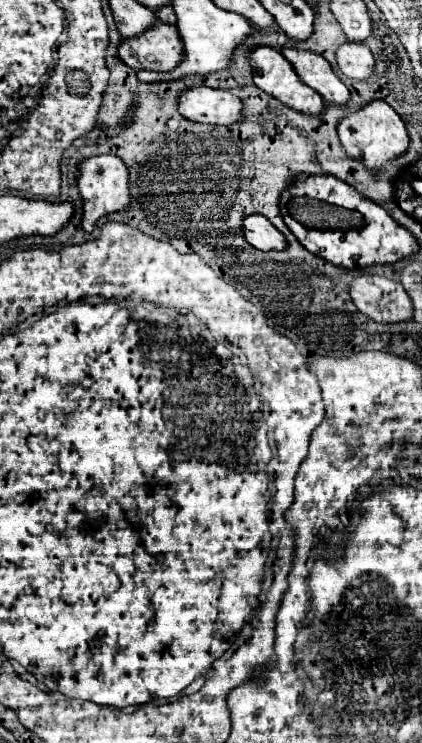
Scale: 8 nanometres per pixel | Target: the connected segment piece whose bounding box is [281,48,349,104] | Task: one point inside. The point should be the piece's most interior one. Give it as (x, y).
(313, 69)

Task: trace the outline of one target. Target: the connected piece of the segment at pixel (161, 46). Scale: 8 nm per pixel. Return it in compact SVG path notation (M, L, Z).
M163 6L155 10L155 22L149 30L139 36L123 38L117 48L119 58L133 70L155 70L155 72L169 72L183 60L183 44L179 40L179 32L175 28L175 12L171 6Z

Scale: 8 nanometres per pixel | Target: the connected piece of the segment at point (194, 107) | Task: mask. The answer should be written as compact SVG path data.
M205 84L191 86L179 94L177 110L183 118L205 124L235 124L241 120L241 100L227 90Z

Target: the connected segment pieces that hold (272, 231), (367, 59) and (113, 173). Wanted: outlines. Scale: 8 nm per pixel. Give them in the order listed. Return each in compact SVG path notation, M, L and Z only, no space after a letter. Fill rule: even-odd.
M249 214L249 216L245 216L243 222L241 222L241 234L257 250L263 250L263 252L285 250L285 238L261 214Z
M345 42L339 46L335 56L337 56L337 64L339 64L341 72L349 78L361 80L361 78L367 78L369 74L373 74L373 70L375 70L373 54L365 44Z
M101 154L101 156L89 156L79 162L79 176L77 176L77 186L83 198L83 218L81 218L81 228L85 232L93 232L95 222L103 214L119 212L125 210L129 204L129 182L127 182L127 166L123 164L121 158L111 156L111 154Z

